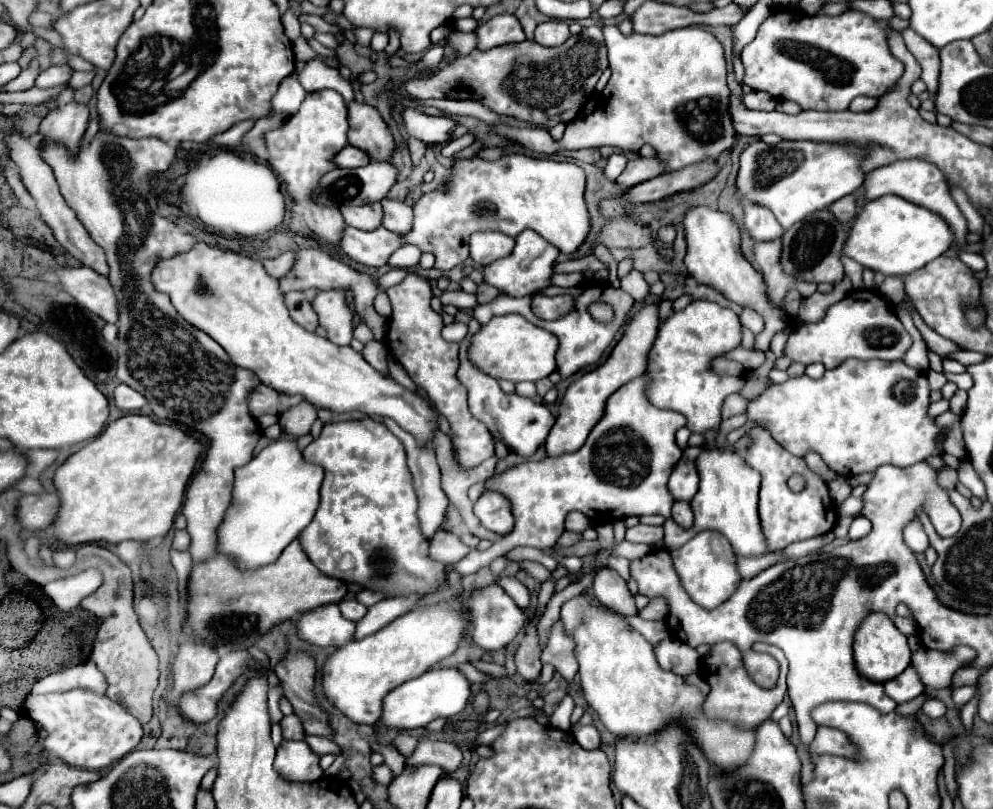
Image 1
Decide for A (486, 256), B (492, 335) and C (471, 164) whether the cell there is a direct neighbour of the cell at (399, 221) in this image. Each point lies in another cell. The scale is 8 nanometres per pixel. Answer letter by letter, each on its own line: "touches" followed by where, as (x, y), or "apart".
A: apart
B: apart
C: touches (398, 233)

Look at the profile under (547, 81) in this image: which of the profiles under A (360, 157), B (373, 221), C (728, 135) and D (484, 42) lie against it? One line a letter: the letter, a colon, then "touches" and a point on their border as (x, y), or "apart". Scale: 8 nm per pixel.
A: apart
B: apart
C: touches (604, 45)
D: touches (500, 45)

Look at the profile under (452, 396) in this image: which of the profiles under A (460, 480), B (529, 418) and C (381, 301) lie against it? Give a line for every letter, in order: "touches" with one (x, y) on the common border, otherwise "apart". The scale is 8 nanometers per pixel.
A: touches (457, 461)
B: touches (467, 395)
C: touches (391, 309)

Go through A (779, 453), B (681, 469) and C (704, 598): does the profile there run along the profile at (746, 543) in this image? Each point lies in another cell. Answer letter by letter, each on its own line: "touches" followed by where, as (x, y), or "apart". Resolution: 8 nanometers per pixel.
A: touches (758, 501)
B: touches (698, 480)
C: touches (705, 530)

